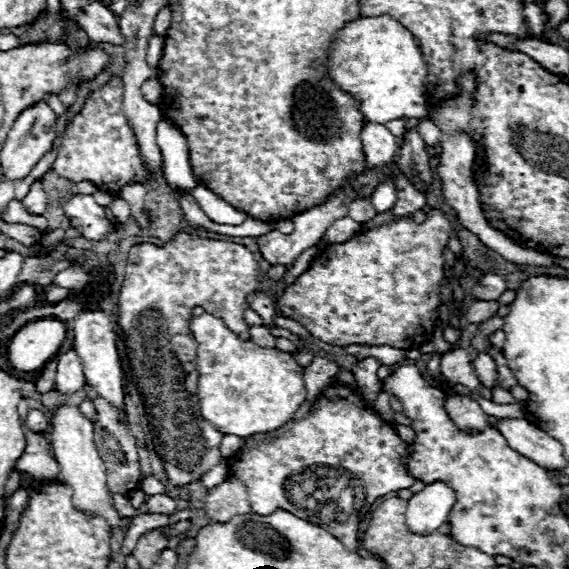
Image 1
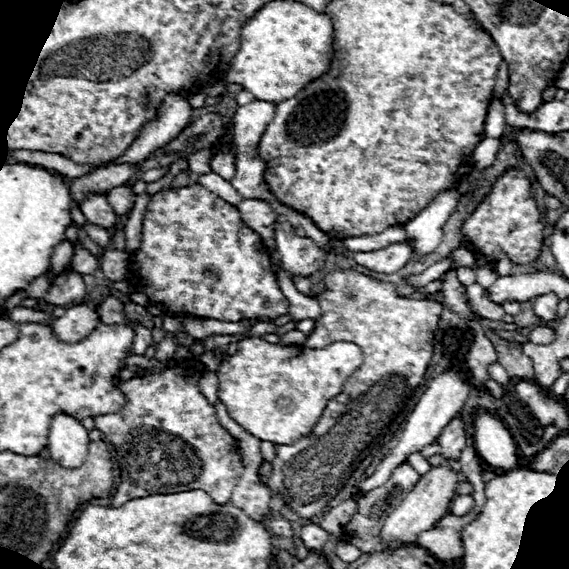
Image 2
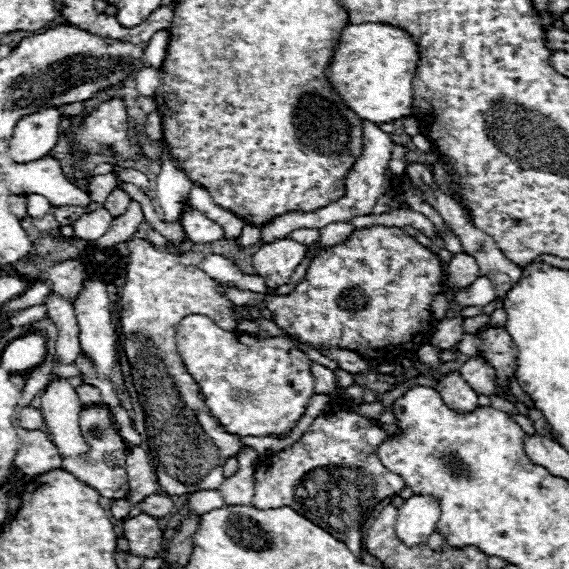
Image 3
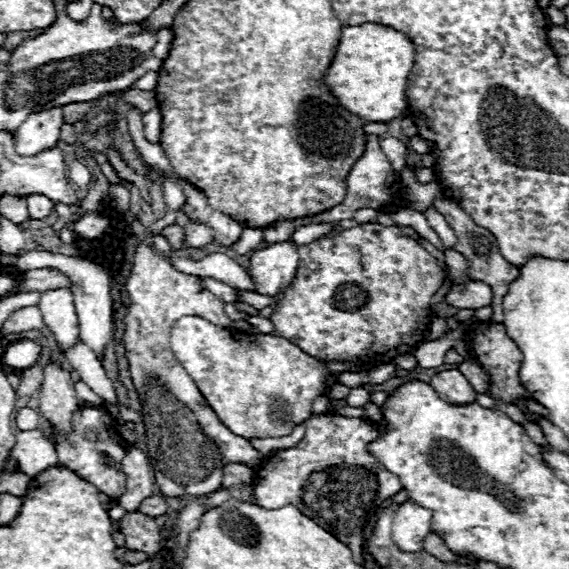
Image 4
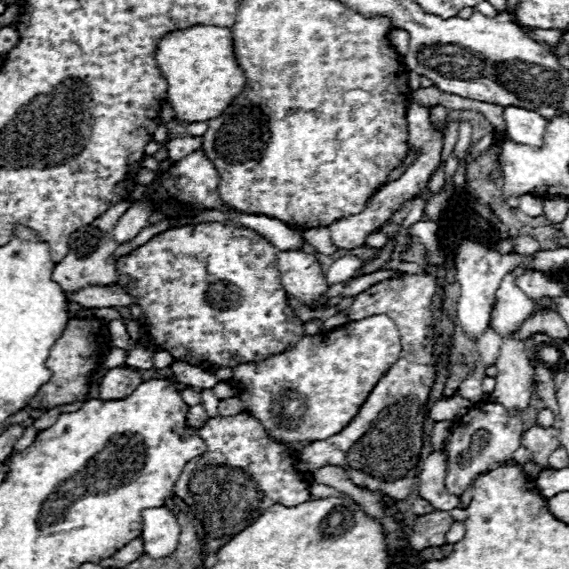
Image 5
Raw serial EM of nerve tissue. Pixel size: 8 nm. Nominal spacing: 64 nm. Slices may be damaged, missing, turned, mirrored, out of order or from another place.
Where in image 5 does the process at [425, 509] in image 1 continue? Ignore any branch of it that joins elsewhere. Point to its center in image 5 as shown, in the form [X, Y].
[160, 532]

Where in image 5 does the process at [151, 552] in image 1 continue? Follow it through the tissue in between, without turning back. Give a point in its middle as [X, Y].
[430, 529]

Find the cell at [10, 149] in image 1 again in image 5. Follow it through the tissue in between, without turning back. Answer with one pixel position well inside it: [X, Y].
[525, 128]

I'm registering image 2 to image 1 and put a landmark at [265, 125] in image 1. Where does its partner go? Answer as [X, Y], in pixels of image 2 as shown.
[363, 145]

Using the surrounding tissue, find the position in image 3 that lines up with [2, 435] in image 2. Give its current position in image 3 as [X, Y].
[485, 533]

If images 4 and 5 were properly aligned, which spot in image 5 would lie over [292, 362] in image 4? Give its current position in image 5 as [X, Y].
[276, 362]

